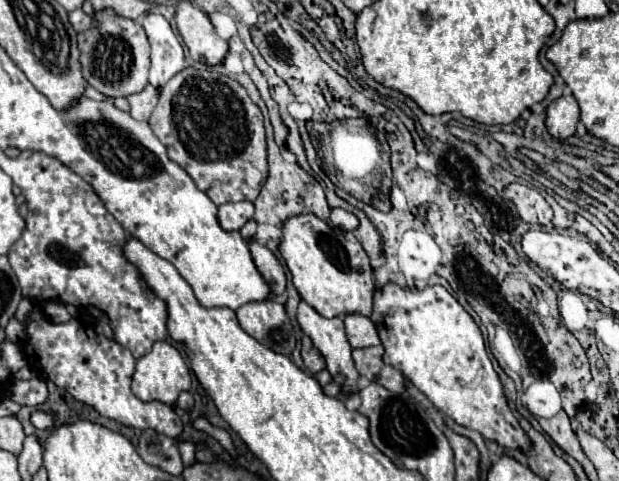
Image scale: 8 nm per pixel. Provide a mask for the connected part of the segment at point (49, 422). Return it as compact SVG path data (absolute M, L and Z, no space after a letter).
M33 410L31 412L31 422L35 428L39 430L51 430L55 420L53 420L53 414L49 410Z

